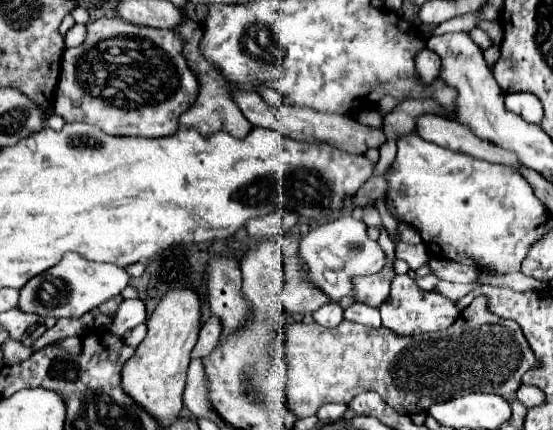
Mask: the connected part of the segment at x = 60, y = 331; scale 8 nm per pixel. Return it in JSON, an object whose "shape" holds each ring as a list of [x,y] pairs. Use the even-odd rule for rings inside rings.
{"shape":[[[88,312],[82,318],[60,318],[51,329],[48,329],[34,342],[34,348],[40,350],[40,348],[44,348],[46,344],[50,344],[54,340],[70,336],[82,337],[86,332],[90,332],[94,328],[94,318],[96,318],[94,312]]]}

